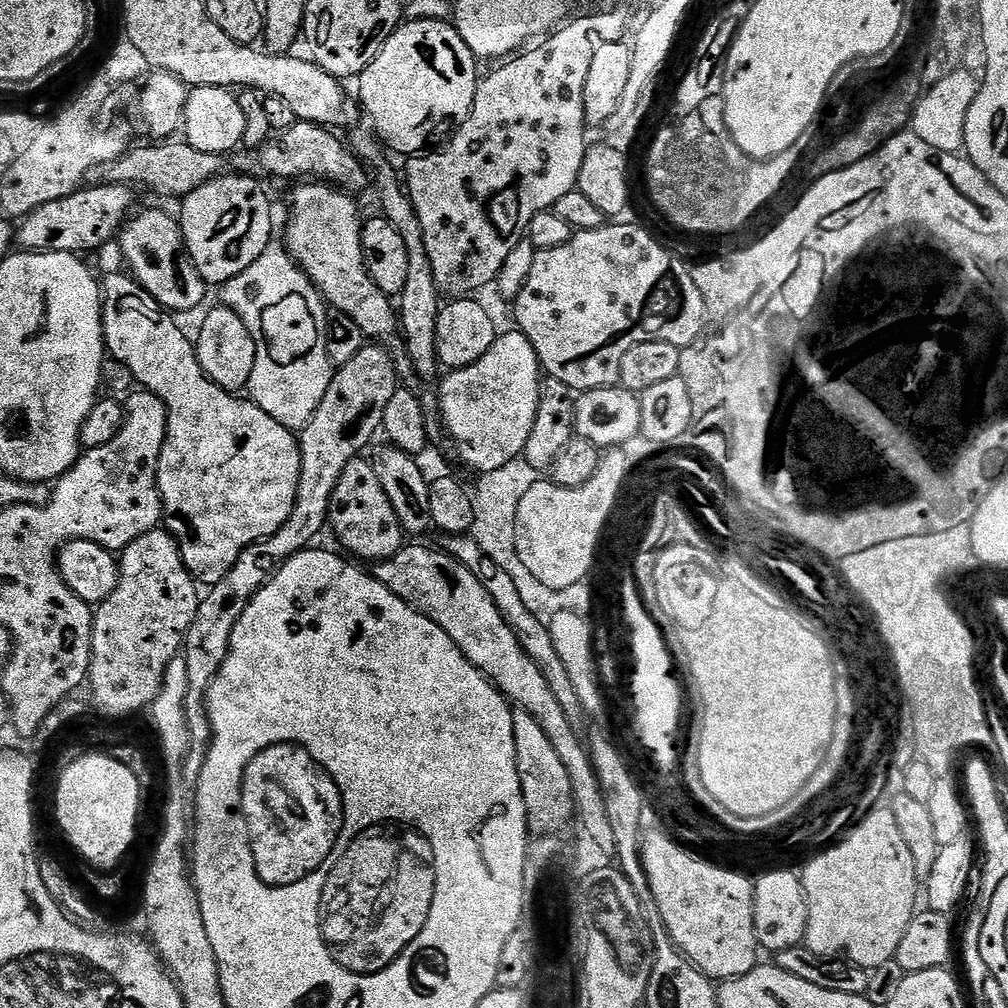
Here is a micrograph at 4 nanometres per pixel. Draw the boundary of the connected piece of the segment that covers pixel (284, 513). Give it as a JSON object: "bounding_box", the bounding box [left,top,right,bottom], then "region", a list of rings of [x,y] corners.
{"bounding_box":[102,272,300,586],"region":[[[112,272],[102,280],[104,346],[111,359],[130,366],[136,384],[153,392],[166,406],[166,442],[158,458],[156,486],[164,504],[163,527],[178,542],[182,562],[200,586],[222,582],[230,566],[251,544],[273,536],[290,518],[300,481],[300,441],[291,428],[274,422],[250,398],[222,390],[206,375],[196,357],[196,345],[171,320],[165,309],[131,275]]]}

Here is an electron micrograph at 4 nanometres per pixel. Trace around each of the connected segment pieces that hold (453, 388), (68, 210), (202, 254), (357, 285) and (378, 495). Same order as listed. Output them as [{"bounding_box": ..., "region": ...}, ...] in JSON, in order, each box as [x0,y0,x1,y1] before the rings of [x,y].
[{"bounding_box":[438,331,542,474],"region":[[[501,331],[496,341],[474,362],[465,368],[458,368],[447,373],[444,381],[438,384],[441,414],[447,435],[456,443],[460,456],[476,471],[483,474],[506,466],[511,459],[519,457],[526,446],[526,438],[530,438],[530,429],[534,426],[534,414],[538,414],[538,398],[542,383],[542,369],[538,354],[534,354],[534,346],[520,333]]]},{"bounding_box":[18,183,133,254],"region":[[[97,183],[97,188],[81,187],[66,198],[38,206],[18,224],[18,244],[30,252],[75,252],[85,254],[91,248],[100,248],[117,239],[118,233],[129,219],[133,189],[126,184]]]},{"bounding_box":[178,174,274,286],"region":[[[221,174],[213,178],[213,180],[206,181],[205,184],[198,186],[196,190],[191,192],[189,196],[183,197],[184,204],[178,211],[178,219],[180,222],[180,233],[184,239],[184,249],[188,251],[188,256],[194,262],[194,266],[198,270],[198,274],[204,279],[205,285],[223,286],[228,280],[235,280],[238,274],[242,274],[242,270],[246,270],[246,266],[250,266],[250,262],[254,262],[262,254],[262,250],[266,250],[268,244],[273,243],[274,236],[272,236],[272,204],[268,201],[268,196],[264,193],[264,188],[259,184],[259,179],[253,178],[248,174]]]},{"bounding_box":[288,182,398,342],"region":[[[300,182],[295,185],[288,200],[288,255],[299,264],[301,270],[312,280],[312,285],[335,311],[346,314],[358,322],[365,337],[372,342],[388,342],[398,332],[398,312],[393,301],[378,286],[366,270],[362,250],[362,215],[349,193],[327,182]]]},{"bounding_box":[328,458,406,562],"region":[[[364,458],[351,460],[346,470],[342,470],[342,478],[338,478],[338,486],[328,507],[328,524],[330,532],[332,528],[333,534],[340,539],[345,553],[353,552],[348,554],[371,562],[391,560],[406,544],[406,533],[398,522],[398,514],[394,514],[394,506],[390,506],[382,482],[378,482],[371,463]]]}]

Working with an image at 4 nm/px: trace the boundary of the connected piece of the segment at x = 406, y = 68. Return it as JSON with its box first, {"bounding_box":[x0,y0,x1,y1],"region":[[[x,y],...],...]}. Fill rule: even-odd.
{"bounding_box":[358,20,478,157],"region":[[[408,20],[401,23],[394,34],[386,38],[374,62],[370,62],[370,66],[366,66],[358,78],[360,104],[368,115],[367,123],[391,151],[393,148],[401,152],[401,157],[423,153],[439,132],[451,133],[470,114],[478,83],[476,64],[477,56],[472,53],[470,46],[466,46],[462,34],[458,34],[458,30],[448,20]]]}

